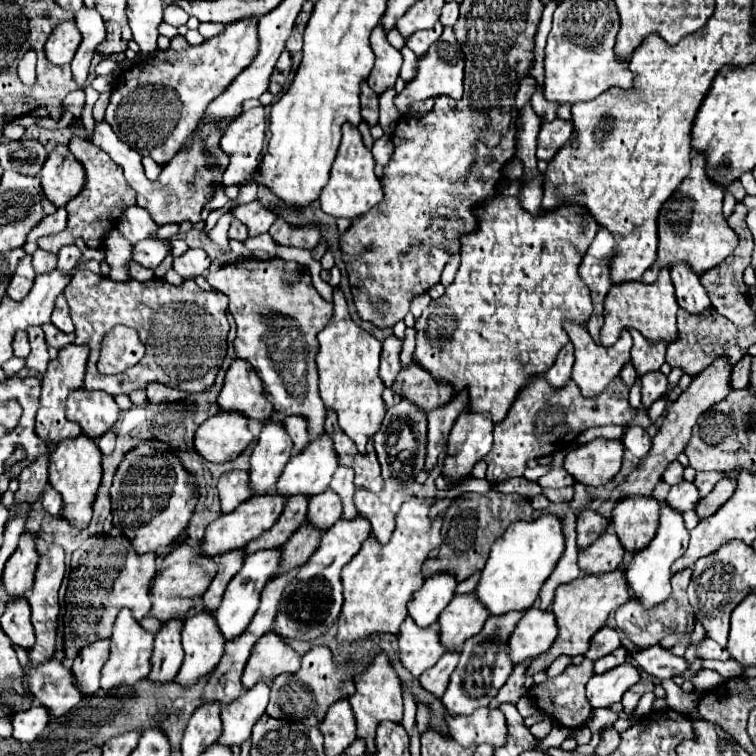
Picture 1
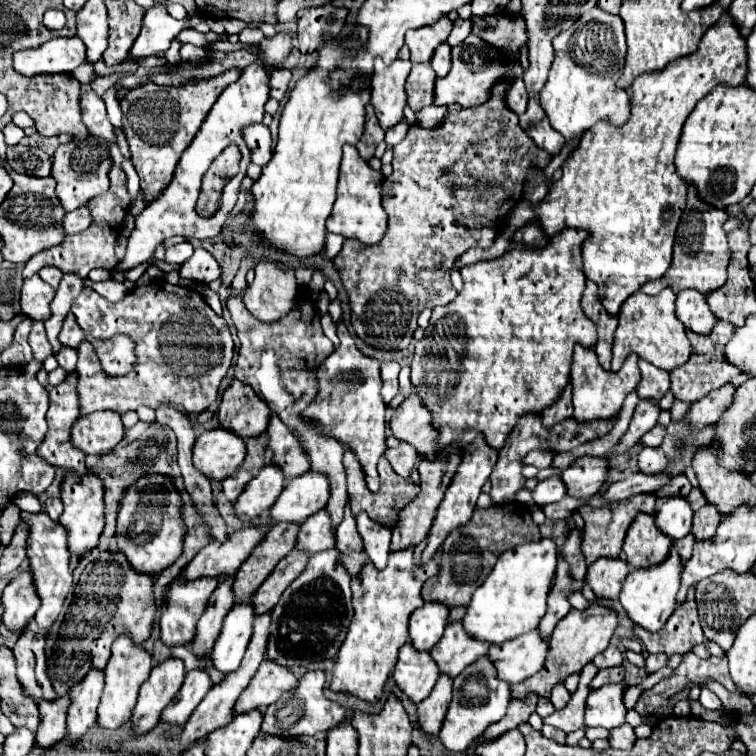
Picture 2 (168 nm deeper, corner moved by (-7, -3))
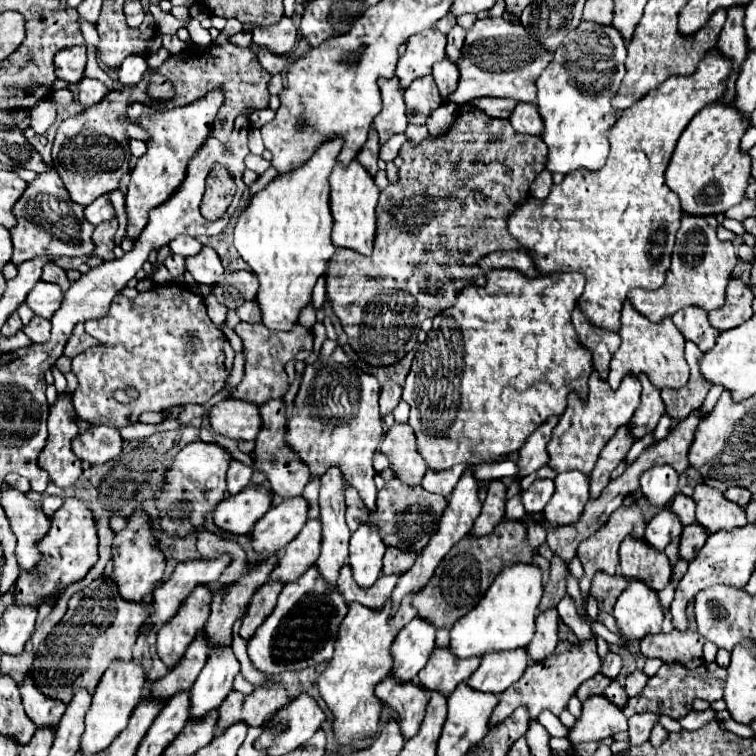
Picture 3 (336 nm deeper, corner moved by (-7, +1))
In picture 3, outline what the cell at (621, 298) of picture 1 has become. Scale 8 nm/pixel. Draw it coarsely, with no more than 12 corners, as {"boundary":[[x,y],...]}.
{"boundary":[[630,301],[608,383],[648,373],[658,389],[690,377],[672,317],[652,323]]}

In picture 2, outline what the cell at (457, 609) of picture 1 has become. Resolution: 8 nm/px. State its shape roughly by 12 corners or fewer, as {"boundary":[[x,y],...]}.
{"boundary":[[462,623],[446,625],[430,657],[454,679],[490,645],[468,637]]}

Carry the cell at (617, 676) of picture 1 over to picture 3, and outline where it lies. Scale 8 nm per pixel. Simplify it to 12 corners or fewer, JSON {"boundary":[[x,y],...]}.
{"boundary":[[604,695],[582,703],[572,743],[600,741],[626,729],[622,709]]}

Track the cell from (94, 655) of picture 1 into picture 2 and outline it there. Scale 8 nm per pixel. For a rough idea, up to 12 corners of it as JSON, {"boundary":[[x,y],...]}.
{"boundary":[[90,669],[70,691],[66,739],[96,723],[104,673]]}

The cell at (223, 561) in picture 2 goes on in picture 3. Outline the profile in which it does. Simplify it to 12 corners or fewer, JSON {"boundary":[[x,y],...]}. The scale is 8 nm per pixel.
{"boundary":[[182,561],[152,593],[150,625],[164,625],[196,585],[214,583],[230,563]]}

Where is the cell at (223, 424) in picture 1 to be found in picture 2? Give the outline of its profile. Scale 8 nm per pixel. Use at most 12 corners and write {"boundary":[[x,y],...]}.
{"boundary":[[226,429],[204,431],[194,467],[210,481],[242,465],[244,441]]}

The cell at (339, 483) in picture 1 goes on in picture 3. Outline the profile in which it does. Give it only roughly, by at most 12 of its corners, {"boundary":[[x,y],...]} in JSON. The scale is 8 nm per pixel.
{"boundary":[[342,565],[338,587],[346,603],[382,609],[400,574],[383,575],[364,589],[354,583],[350,565]]}

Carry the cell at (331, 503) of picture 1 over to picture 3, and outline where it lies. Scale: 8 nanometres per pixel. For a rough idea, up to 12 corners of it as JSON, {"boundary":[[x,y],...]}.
{"boundary":[[322,523],[286,545],[270,579],[290,583],[320,557]]}

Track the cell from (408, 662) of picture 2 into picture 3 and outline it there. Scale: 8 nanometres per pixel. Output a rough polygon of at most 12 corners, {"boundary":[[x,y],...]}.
{"boundary":[[388,673],[376,695],[398,713],[404,737],[424,719],[428,691]]}

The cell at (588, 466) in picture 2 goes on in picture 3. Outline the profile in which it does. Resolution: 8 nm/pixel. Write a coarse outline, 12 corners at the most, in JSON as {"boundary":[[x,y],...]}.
{"boundary":[[558,473],[544,525],[578,521],[590,499],[590,477]]}

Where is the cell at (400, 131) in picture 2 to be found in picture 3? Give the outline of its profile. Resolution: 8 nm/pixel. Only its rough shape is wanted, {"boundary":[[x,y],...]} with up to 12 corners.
{"boundary":[[392,135],[380,147],[380,159],[392,161],[406,135]]}

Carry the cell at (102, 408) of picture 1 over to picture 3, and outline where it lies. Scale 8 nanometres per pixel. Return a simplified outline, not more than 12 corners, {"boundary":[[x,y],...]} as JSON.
{"boundary":[[94,425],[72,439],[74,455],[90,465],[112,461],[120,429]]}

